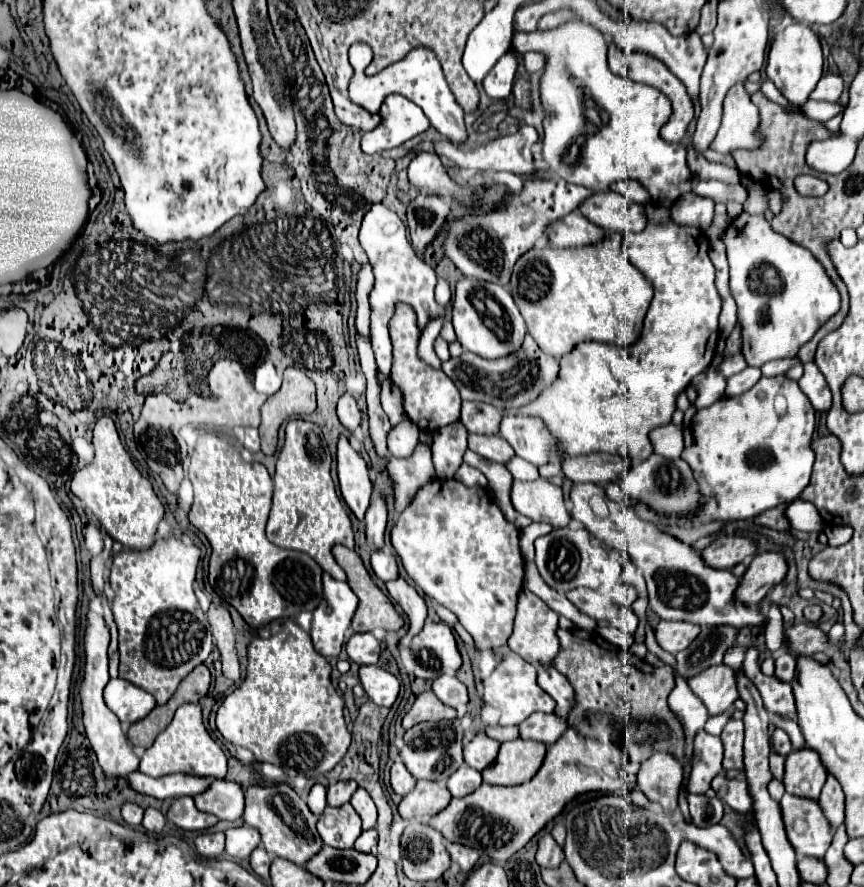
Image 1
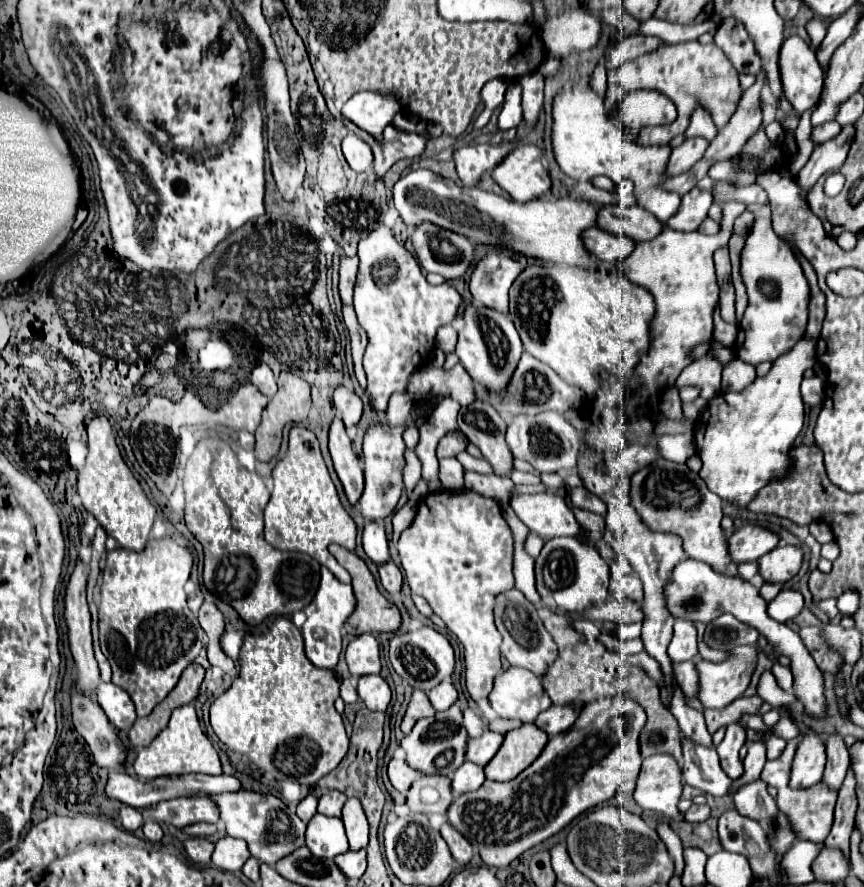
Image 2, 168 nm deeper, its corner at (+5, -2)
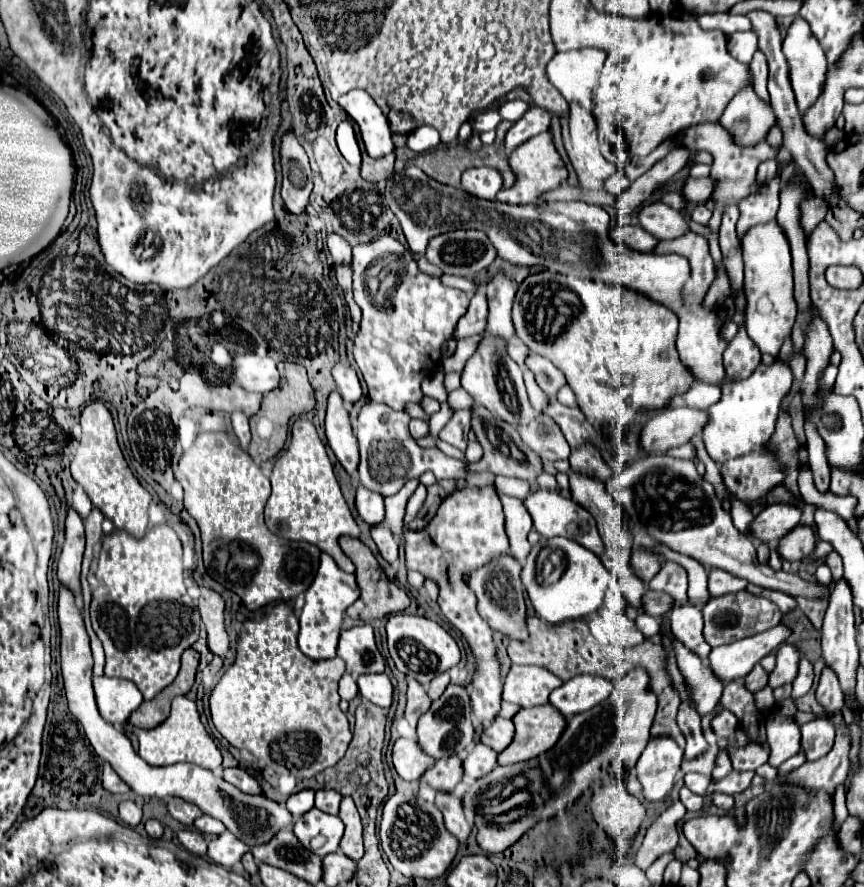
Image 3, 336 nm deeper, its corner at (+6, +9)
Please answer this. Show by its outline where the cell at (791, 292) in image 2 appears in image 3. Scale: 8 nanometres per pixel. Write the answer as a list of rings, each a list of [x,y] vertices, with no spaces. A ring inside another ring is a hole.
[[[776,221],[752,227],[742,239],[744,257],[744,297],[746,297],[746,333],[762,353],[778,355],[782,343],[792,331],[796,319],[796,301],[792,285],[792,257],[784,231]]]

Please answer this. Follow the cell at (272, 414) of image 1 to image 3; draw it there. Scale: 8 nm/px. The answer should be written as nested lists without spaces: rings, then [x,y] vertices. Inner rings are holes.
[[[284,361],[278,365],[280,369],[280,385],[264,395],[262,407],[260,411],[250,419],[250,429],[252,429],[252,443],[250,443],[250,453],[258,455],[260,459],[270,459],[274,457],[286,441],[286,433],[288,433],[288,421],[292,415],[302,415],[314,409],[314,391],[310,387],[310,381],[306,377],[306,369],[302,365]]]

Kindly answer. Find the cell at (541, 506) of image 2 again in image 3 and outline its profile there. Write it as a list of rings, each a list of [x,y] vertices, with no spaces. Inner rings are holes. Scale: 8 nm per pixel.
[[[536,489],[532,491],[526,499],[524,505],[528,509],[528,513],[532,515],[534,521],[534,529],[544,535],[544,537],[556,537],[556,535],[564,535],[568,539],[578,541],[580,545],[584,545],[586,549],[594,551],[596,555],[604,553],[604,543],[600,541],[598,529],[596,529],[596,521],[592,521],[592,515],[586,509],[580,509],[580,505],[576,505],[572,499],[564,499],[558,491],[548,491],[548,489]]]

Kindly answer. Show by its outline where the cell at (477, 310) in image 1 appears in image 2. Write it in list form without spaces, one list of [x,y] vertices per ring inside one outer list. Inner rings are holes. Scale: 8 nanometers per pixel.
[[[469,304],[463,314],[463,326],[459,330],[459,342],[455,354],[461,360],[461,366],[467,370],[471,380],[489,392],[503,394],[511,382],[511,376],[521,358],[521,340],[509,316],[501,316],[501,312],[493,312],[489,308],[473,310]]]

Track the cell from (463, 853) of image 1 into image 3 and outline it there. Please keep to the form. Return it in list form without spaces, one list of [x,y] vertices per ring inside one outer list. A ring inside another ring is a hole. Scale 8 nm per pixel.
[[[438,793],[436,795],[436,807],[444,815],[444,825],[446,825],[448,833],[452,833],[458,839],[458,843],[466,843],[466,839],[472,831],[472,825],[464,817],[460,799],[450,797],[448,793]]]

